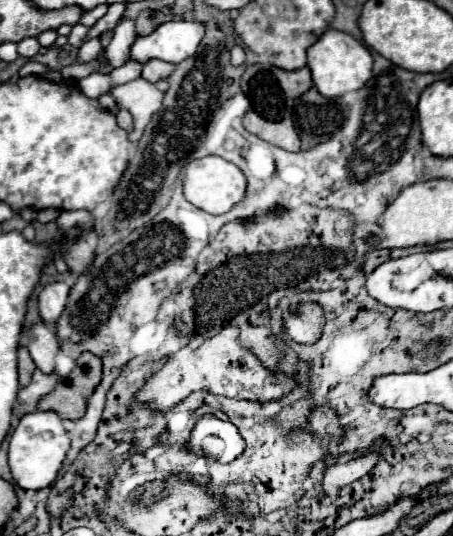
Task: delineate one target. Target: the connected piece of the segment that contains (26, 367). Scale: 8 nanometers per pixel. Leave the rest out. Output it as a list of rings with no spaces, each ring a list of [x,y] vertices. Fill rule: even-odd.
[[[26,347],[18,349],[18,373],[20,373],[20,387],[26,387],[32,379],[34,373],[34,361],[30,359],[30,353],[26,351]]]

